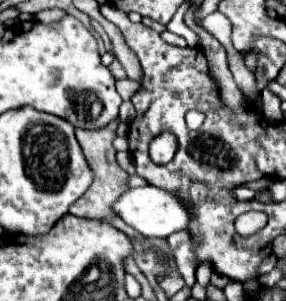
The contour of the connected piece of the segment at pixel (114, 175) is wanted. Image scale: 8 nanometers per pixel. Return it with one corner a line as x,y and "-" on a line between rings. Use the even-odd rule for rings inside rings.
116,118
116,122
112,122
110,126
104,126
102,130
76,130
76,138
82,146
82,152
86,154
86,162
90,162
90,170
94,170
94,182
90,184
90,188
86,190
86,194
82,194
82,198
78,198
78,202
74,202
74,206
70,206
70,214
78,216
78,218
90,218
90,220
98,220
98,222
106,222
110,226
116,226
120,232
124,232
126,236
144,240
144,236
140,236
136,230
132,230
130,226
126,226
114,212
112,212
112,204
114,200
118,200
118,196
122,194
122,190
128,190
126,186
126,172
118,166
116,162
116,150
112,146
112,140
116,138
116,128
120,124
120,118

